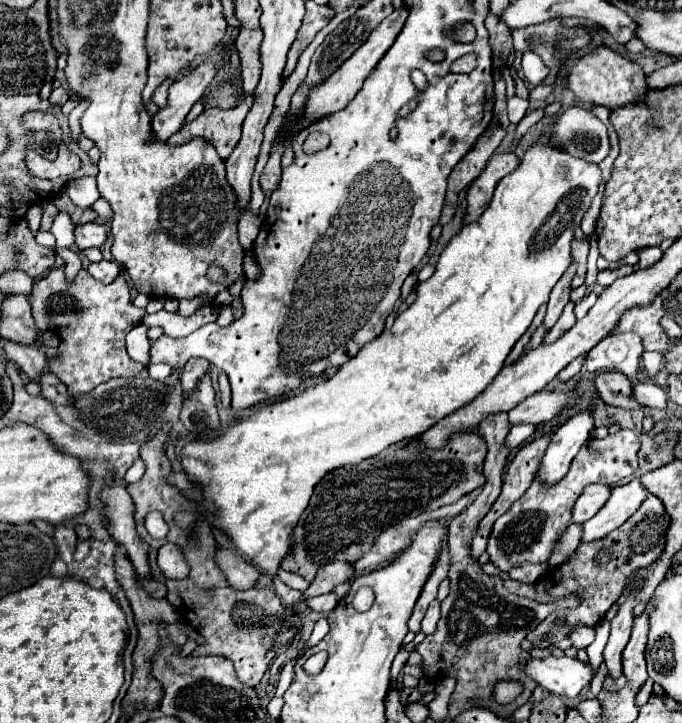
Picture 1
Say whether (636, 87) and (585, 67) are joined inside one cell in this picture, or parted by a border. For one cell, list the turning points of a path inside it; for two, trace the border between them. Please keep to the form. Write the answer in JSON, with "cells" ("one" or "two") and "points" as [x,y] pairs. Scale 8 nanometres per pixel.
{"cells":"one","points":[[620,100]]}

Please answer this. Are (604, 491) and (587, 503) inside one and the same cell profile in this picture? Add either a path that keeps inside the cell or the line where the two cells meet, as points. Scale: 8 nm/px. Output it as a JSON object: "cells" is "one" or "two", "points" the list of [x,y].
{"cells":"one","points":[[596,498]]}

